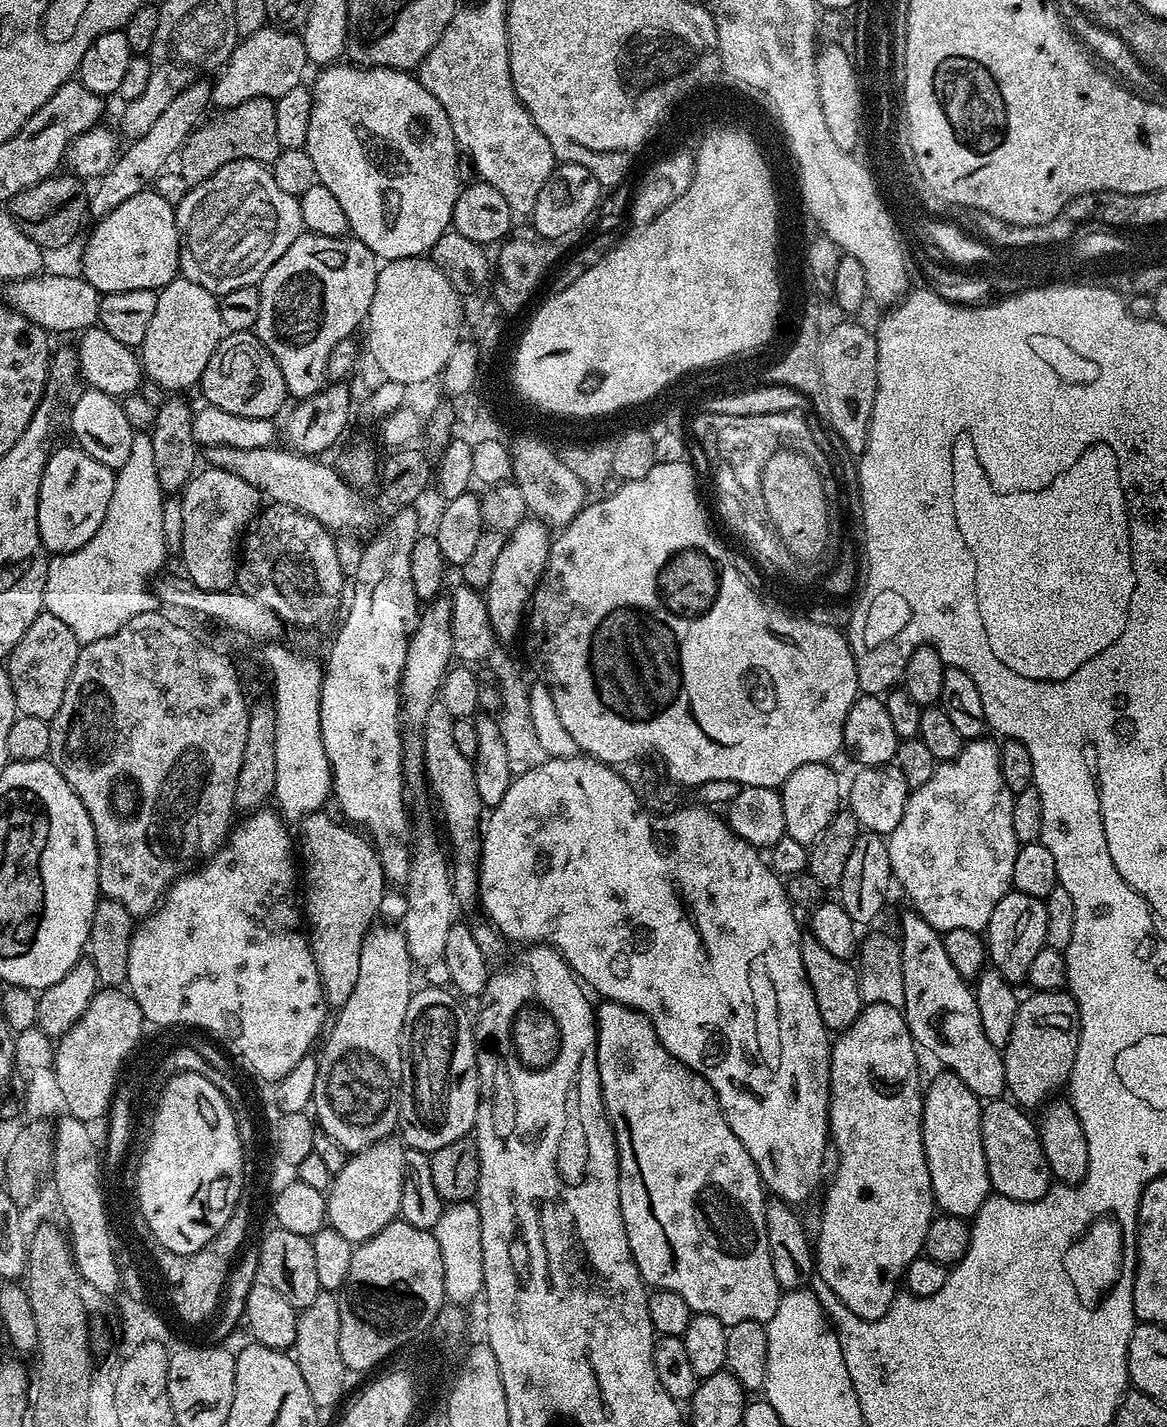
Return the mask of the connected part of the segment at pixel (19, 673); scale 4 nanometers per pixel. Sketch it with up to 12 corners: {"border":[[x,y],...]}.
{"border":[[43,611],[6,657],[19,715],[51,722],[81,647]]}

